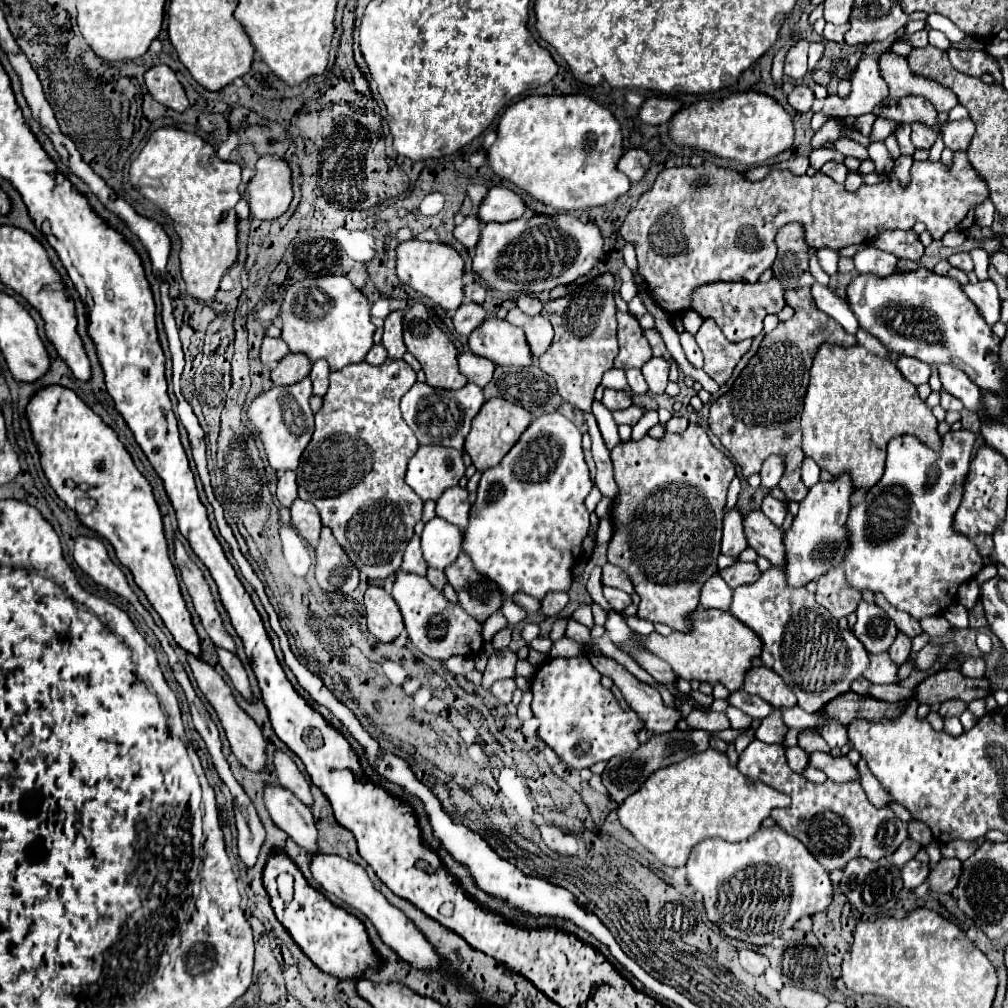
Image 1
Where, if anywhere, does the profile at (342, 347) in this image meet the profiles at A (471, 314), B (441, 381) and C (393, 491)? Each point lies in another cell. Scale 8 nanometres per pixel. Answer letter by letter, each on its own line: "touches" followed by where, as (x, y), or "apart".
A: apart
B: apart
C: touches (348, 365)

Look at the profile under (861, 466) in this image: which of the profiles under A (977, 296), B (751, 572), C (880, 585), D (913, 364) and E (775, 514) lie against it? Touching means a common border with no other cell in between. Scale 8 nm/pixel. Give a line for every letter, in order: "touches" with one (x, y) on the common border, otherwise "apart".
A: apart
B: apart
C: touches (897, 436)
D: touches (904, 376)
E: apart

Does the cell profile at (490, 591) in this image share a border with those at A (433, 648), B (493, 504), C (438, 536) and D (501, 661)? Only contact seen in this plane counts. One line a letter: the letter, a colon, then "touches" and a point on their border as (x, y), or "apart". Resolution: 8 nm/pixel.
A: touches (469, 614)
B: touches (483, 574)
C: touches (454, 561)
D: apart

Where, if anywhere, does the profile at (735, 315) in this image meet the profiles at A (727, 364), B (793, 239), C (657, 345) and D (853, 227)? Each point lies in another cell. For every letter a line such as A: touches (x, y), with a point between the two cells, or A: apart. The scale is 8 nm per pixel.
A: touches (724, 333)
B: touches (779, 282)
C: apart
D: touches (718, 281)

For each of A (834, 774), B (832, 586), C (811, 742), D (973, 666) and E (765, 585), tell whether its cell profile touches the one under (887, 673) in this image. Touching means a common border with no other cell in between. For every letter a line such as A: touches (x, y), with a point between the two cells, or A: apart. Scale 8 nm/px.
A: apart
B: apart
C: apart
D: apart
E: touches (868, 664)

